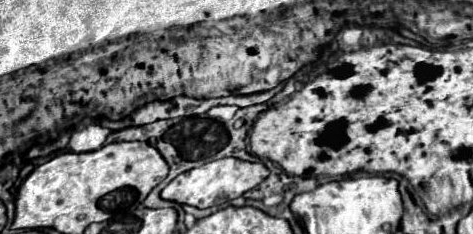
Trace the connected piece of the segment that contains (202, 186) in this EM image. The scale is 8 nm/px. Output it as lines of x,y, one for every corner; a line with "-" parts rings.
225,157
225,159
211,161
211,163
205,163
197,169
191,169
191,171
185,171
185,173
177,175
161,191
161,197
169,199
169,201
175,201
175,203
181,203
181,205
193,205
193,207
199,207
199,209
207,209
207,207
213,207
213,205
221,205
227,199
241,197
245,191
257,187
267,175
269,175
269,169
261,161
251,163
251,161
241,161
241,159
235,159
235,157

